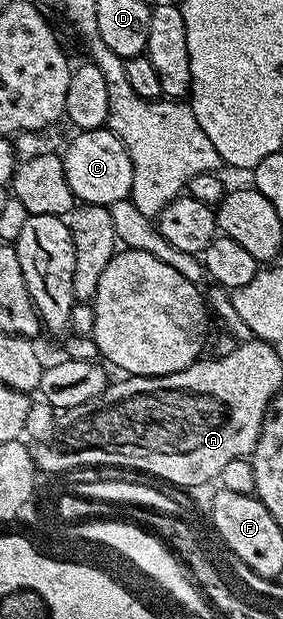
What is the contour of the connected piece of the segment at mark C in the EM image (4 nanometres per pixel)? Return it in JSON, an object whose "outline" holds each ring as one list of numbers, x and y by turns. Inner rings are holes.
{"outline":[[108,128,95,130,82,130,74,133,73,139,68,139,63,150,63,161,65,163,65,175,67,184,71,184,71,192,78,203,87,206,107,206,115,204,115,200,123,200,130,197,132,192,132,162,124,147,123,140]]}

